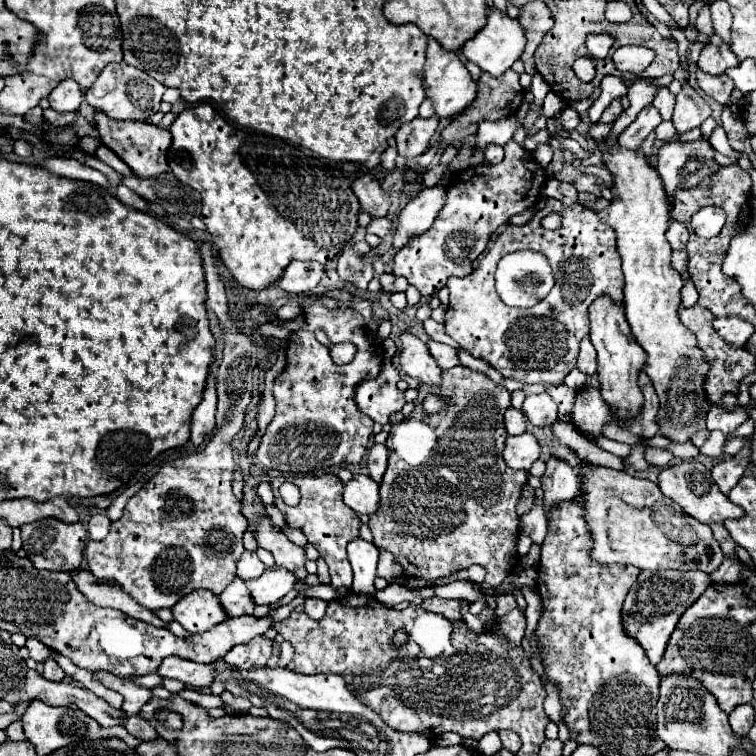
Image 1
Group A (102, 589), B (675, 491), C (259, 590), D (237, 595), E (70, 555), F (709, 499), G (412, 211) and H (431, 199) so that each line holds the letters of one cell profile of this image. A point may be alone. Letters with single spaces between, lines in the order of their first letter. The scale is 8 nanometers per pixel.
A
B F
C
D
E
G H

